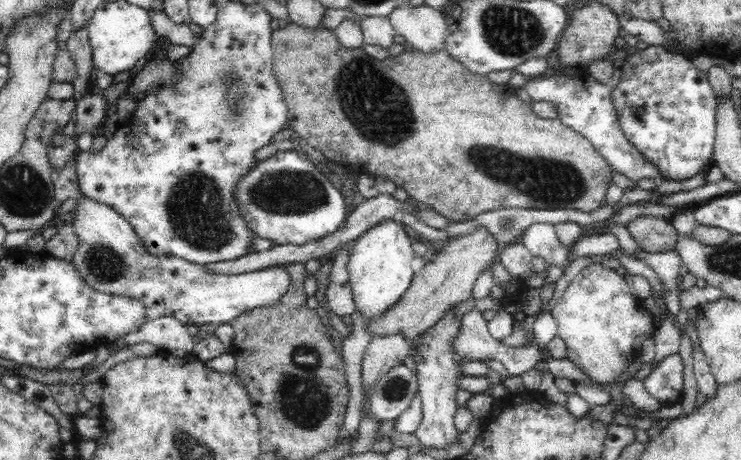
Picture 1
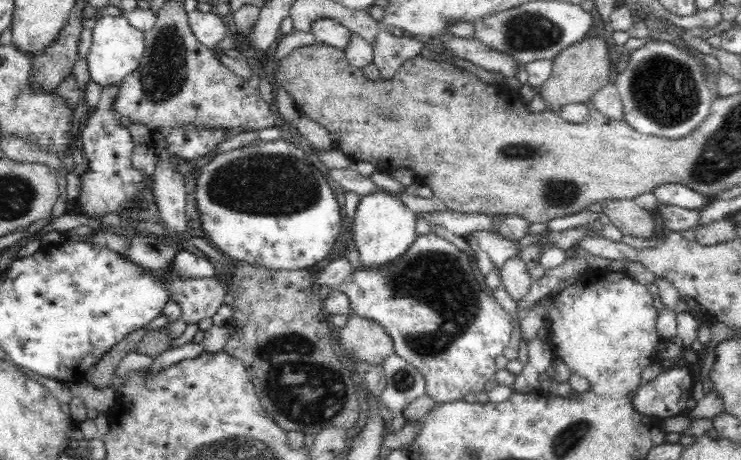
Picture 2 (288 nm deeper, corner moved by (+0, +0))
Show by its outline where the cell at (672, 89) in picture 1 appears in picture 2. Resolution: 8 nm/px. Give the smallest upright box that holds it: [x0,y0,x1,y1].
[616,36,714,138]

